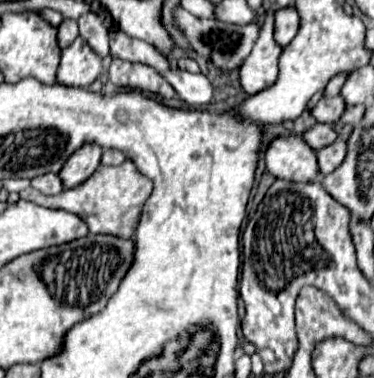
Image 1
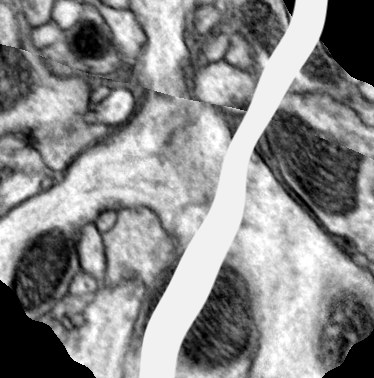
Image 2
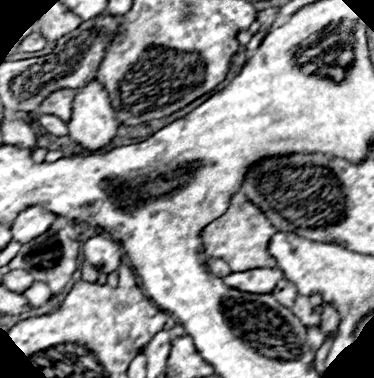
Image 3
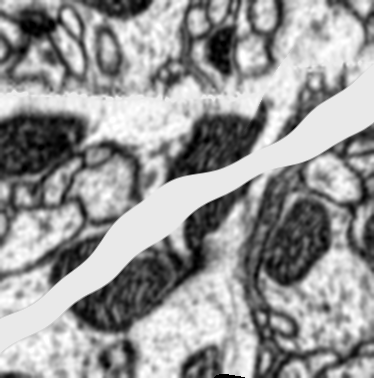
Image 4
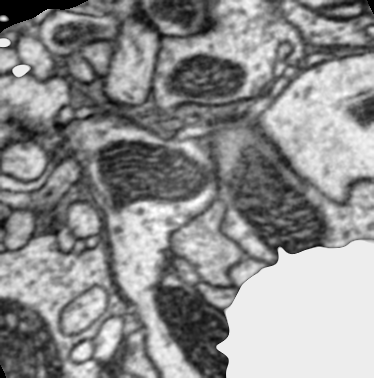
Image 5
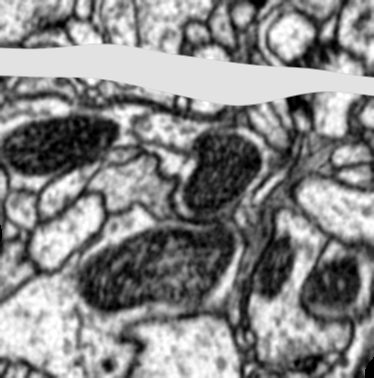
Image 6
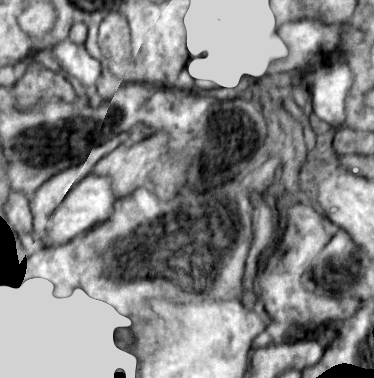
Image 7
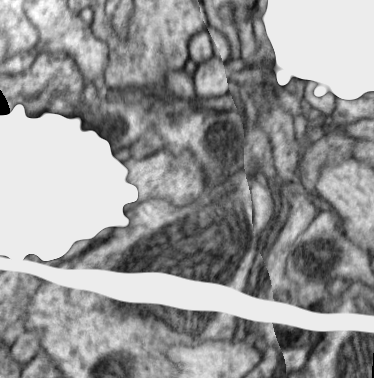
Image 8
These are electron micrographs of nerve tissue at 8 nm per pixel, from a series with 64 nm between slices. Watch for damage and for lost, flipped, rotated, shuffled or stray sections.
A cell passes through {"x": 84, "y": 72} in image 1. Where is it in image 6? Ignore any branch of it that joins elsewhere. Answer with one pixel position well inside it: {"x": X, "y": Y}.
{"x": 40, "y": 83}

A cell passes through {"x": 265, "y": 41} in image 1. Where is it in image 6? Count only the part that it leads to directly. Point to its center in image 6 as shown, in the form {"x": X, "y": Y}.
{"x": 289, "y": 40}

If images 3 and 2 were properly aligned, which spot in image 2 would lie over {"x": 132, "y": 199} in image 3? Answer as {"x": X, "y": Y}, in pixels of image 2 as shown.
{"x": 171, "y": 132}

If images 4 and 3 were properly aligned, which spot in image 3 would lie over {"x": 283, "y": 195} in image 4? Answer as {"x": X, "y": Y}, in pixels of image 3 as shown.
{"x": 141, "y": 126}

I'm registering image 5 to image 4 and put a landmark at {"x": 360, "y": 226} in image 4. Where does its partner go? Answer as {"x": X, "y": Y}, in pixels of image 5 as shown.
{"x": 167, "y": 26}

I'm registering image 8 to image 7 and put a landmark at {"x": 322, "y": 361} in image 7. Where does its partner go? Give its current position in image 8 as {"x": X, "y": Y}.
{"x": 307, "y": 366}

